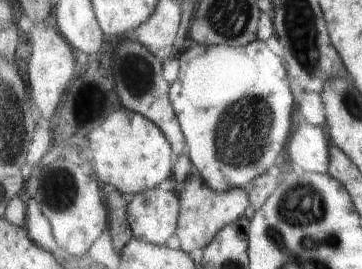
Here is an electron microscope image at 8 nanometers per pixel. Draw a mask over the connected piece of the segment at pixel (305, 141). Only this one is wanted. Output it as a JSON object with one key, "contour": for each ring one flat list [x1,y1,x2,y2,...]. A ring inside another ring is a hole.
{"contour":[[299,118,289,146,291,162,314,174,330,174,330,146,332,142,327,130]]}

